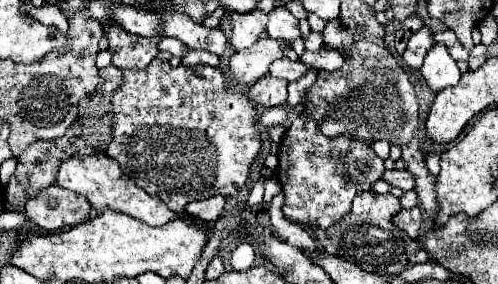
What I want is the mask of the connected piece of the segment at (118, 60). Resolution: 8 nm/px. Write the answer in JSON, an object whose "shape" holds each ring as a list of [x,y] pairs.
{"shape":[[[107,21],[103,25],[103,35],[109,41],[109,51],[113,55],[113,65],[119,69],[145,69],[159,53],[157,43],[165,35],[157,37],[137,37],[133,33],[127,33],[121,25],[113,25]]]}

